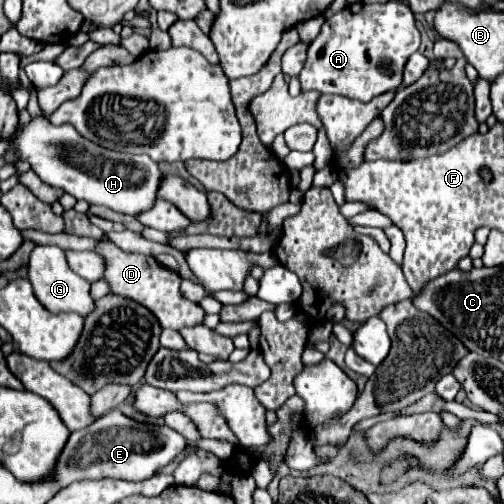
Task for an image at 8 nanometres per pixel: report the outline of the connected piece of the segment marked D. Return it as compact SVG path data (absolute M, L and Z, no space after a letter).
M100 244L96 248L98 254L102 254L106 258L106 272L104 278L110 282L110 288L114 294L118 296L126 296L132 298L140 304L144 304L150 312L154 312L154 316L158 318L158 322L162 324L162 328L170 328L170 330L182 330L186 326L196 326L204 322L204 308L192 300L186 300L180 292L180 276L172 270L162 268L152 256L144 256L144 254L130 254L120 250L114 244Z

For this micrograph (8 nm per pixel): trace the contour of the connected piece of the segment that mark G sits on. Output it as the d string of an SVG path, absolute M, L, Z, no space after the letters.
M36 246L28 262L28 278L32 282L34 294L50 312L78 312L86 318L96 308L96 300L90 294L90 282L70 270L62 248L58 246Z

